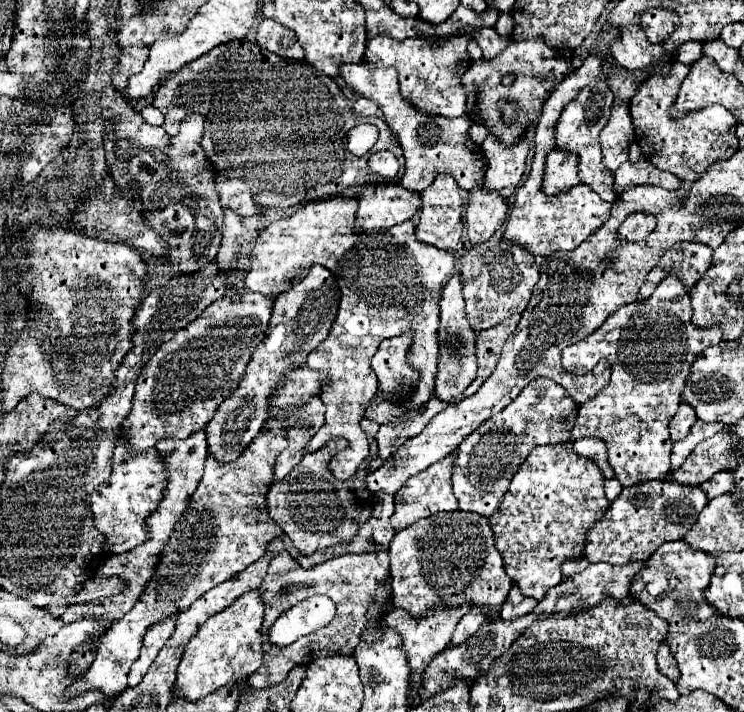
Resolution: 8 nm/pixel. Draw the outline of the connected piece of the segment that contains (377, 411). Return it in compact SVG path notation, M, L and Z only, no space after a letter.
M404 330L404 334L384 340L378 346L378 352L372 356L372 370L378 378L378 394L368 404L364 416L380 426L390 424L390 422L398 422L400 416L404 416L408 410L412 410L404 404L408 398L412 398L412 394L418 386L418 380L420 380L420 372L406 362L406 354L408 354L410 346L412 346L412 330Z

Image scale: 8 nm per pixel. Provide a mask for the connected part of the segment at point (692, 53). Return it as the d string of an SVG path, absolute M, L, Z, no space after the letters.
M688 42L688 44L680 46L676 50L676 60L684 62L684 64L694 64L700 58L700 48L702 48L700 42Z

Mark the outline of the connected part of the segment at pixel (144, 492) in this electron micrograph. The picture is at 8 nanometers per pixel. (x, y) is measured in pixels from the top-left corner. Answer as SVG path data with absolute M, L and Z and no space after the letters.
M116 444L112 474L108 482L100 484L90 498L94 526L106 538L104 546L106 552L128 552L146 540L144 520L160 504L164 482L166 482L166 466L158 458L156 448L148 450L148 454L142 454L140 458L132 458L128 456L128 450L124 450L124 446Z

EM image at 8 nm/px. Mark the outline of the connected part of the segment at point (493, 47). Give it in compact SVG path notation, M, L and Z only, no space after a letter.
M476 28L476 30L468 30L464 32L472 38L476 38L480 42L480 48L483 52L483 60L494 60L496 56L500 56L504 52L504 48L508 46L508 40L498 36L494 28Z

